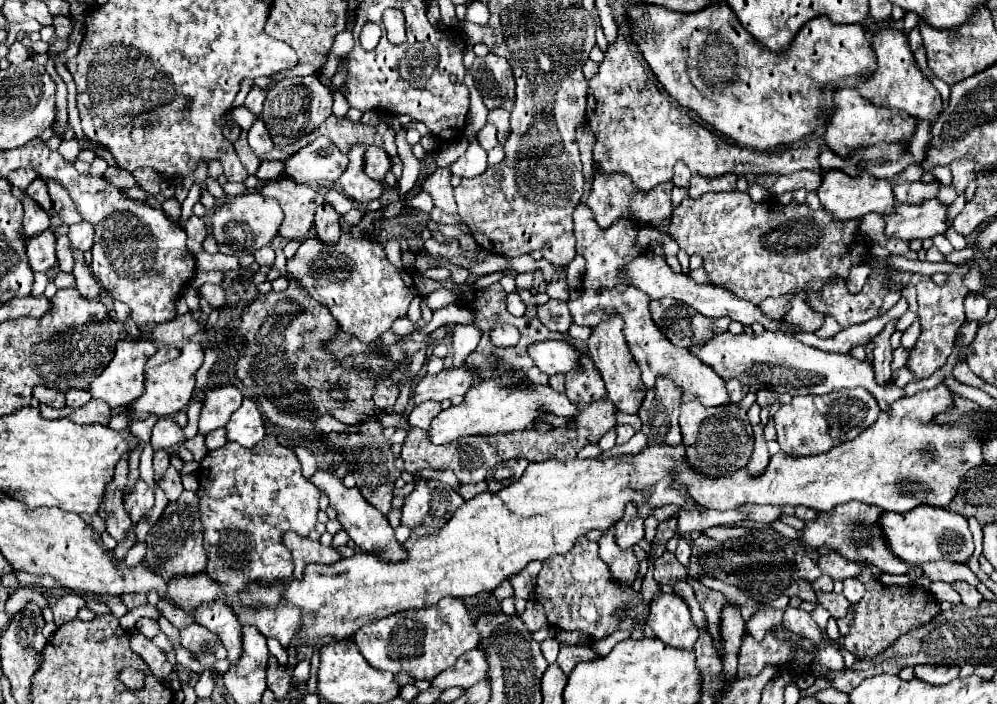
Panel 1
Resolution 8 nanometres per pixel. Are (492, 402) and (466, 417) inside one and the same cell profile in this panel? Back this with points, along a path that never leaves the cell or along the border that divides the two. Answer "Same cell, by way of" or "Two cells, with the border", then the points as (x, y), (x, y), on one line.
Same cell, by way of (478, 406)

